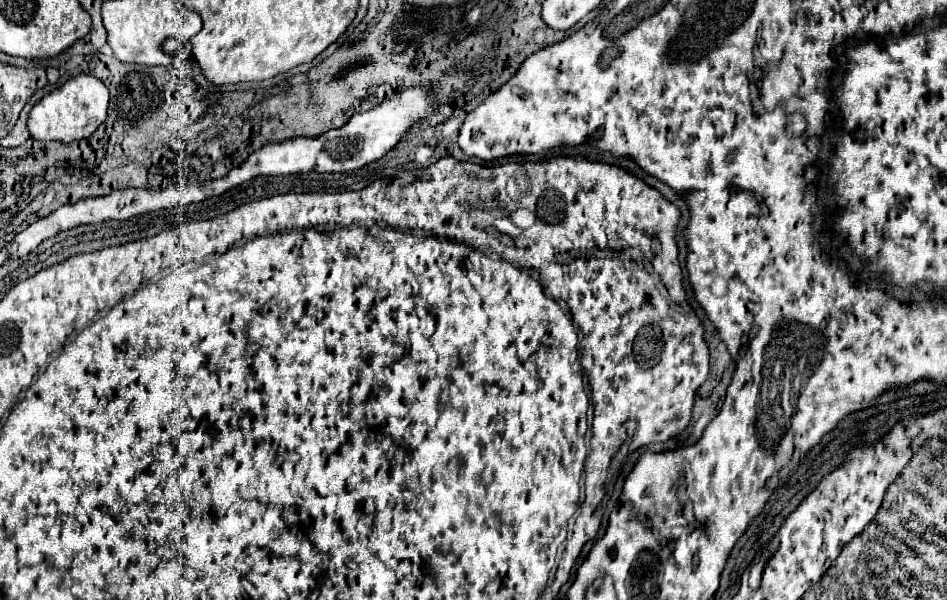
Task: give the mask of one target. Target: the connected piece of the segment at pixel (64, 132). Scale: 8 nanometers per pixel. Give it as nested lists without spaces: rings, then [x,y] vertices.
[[[79,74],[67,80],[63,86],[49,92],[47,96],[43,96],[33,106],[33,110],[29,112],[27,128],[33,138],[43,142],[83,140],[83,138],[89,138],[99,128],[99,124],[105,122],[107,108],[109,108],[109,88],[97,76]]]

